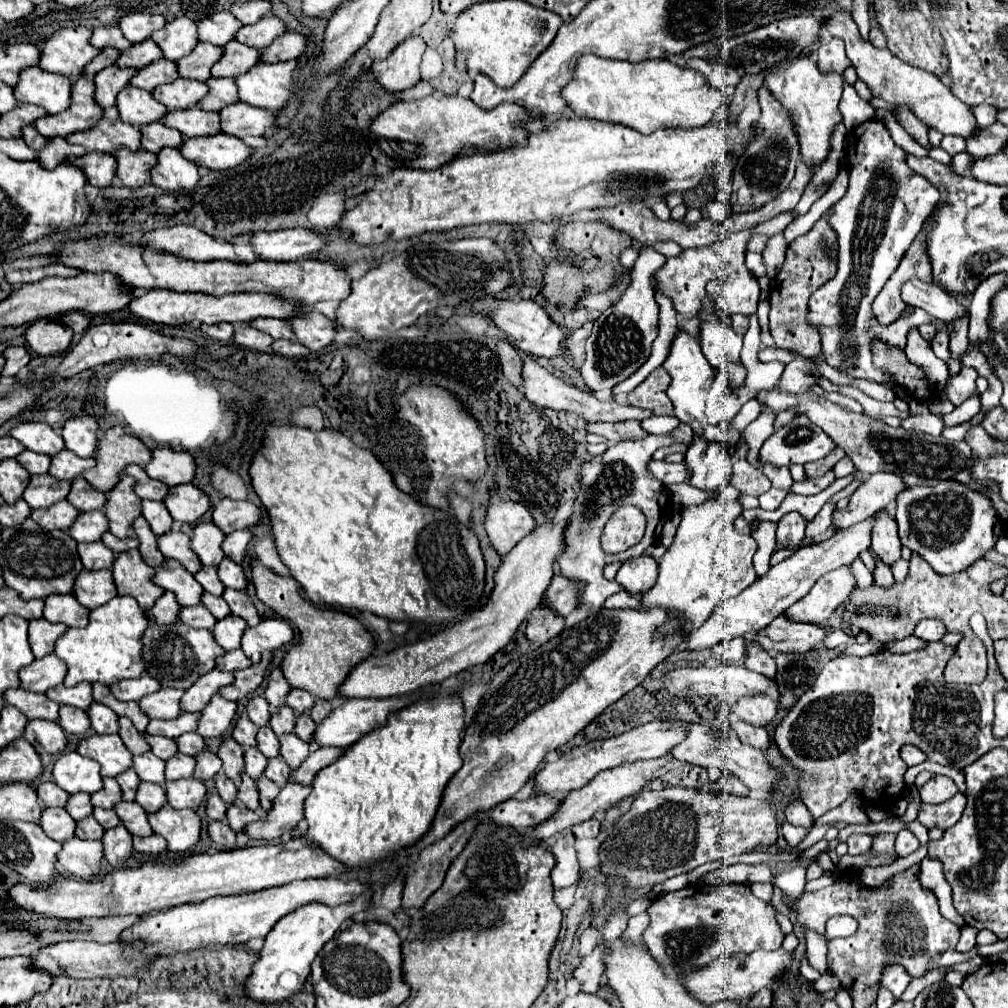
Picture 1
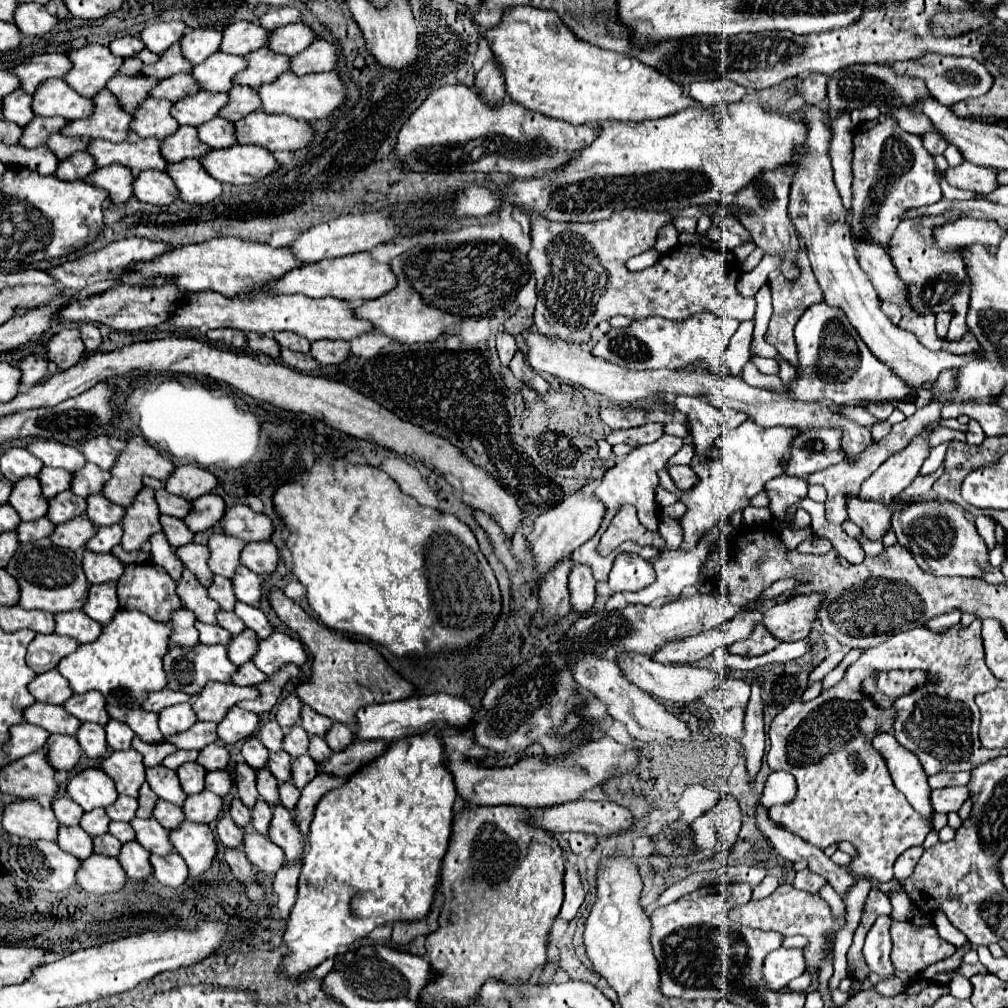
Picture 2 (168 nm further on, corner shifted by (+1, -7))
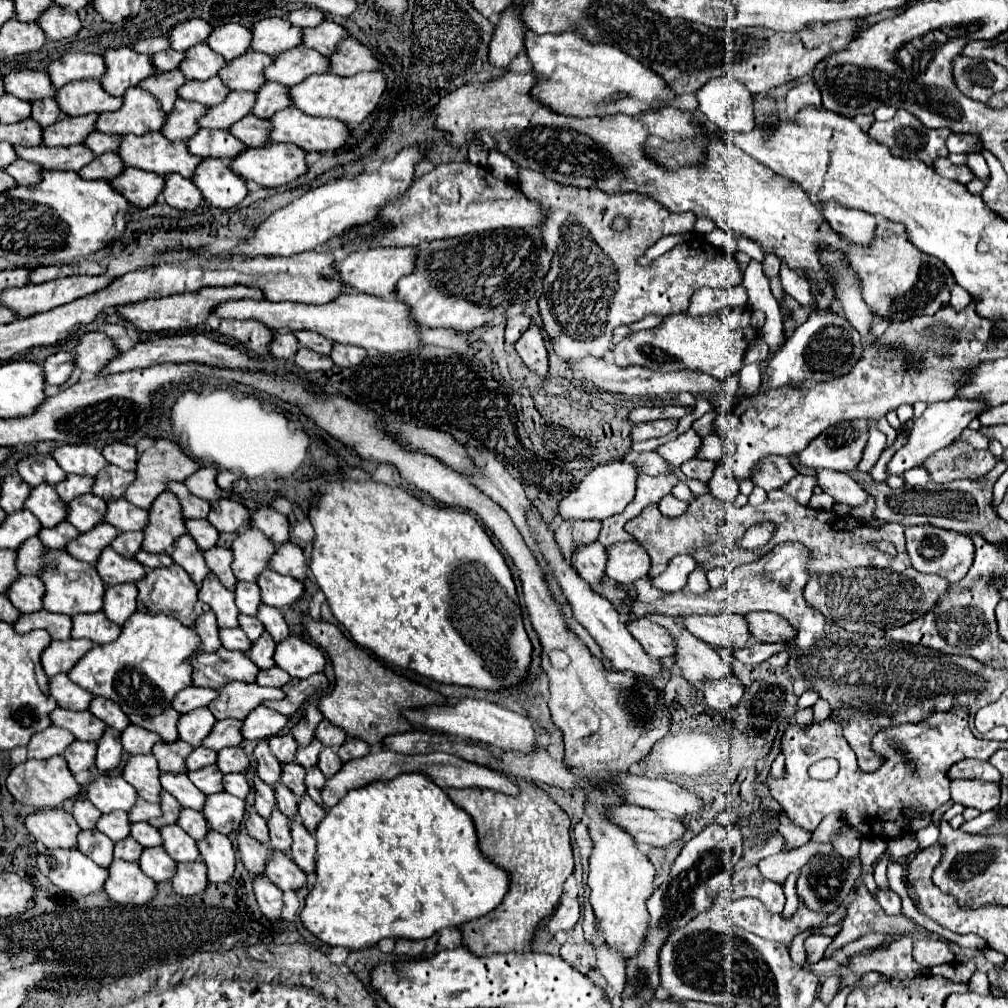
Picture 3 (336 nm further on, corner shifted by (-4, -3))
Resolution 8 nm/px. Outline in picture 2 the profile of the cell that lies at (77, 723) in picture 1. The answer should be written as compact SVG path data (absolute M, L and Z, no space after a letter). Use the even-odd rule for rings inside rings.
M83 722L75 734L81 750L89 758L101 758L107 754L107 742L103 734L103 726L97 726L93 722Z

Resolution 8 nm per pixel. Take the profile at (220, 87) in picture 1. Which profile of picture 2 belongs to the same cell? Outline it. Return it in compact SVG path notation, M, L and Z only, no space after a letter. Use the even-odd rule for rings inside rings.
M235 84L229 90L229 102L219 110L219 116L231 122L237 122L241 116L259 110L259 106L261 106L261 100L257 98L257 92L253 88Z

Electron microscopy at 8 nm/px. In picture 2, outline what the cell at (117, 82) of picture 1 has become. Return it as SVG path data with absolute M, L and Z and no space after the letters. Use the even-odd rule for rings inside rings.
M113 76L105 88L117 98L121 108L131 112L141 100L149 96L149 90L155 84L157 80L149 76Z

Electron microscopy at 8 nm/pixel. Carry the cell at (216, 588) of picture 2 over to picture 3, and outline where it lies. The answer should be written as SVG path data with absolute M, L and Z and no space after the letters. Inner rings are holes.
M238 582L234 594L236 594L236 606L238 606L238 610L242 614L248 614L248 616L256 616L258 614L258 606L262 604L258 584Z

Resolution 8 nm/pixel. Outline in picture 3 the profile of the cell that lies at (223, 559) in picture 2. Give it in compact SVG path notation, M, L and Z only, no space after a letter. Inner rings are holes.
M256 528L240 532L232 544L234 550L234 574L238 580L256 582L258 576L270 568L270 558L276 546Z

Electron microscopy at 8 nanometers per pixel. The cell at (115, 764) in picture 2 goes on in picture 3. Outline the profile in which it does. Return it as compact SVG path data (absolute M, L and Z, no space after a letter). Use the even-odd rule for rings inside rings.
M152 754L130 756L122 776L126 782L130 782L138 790L140 798L148 802L160 802L160 792L162 792L160 768Z

